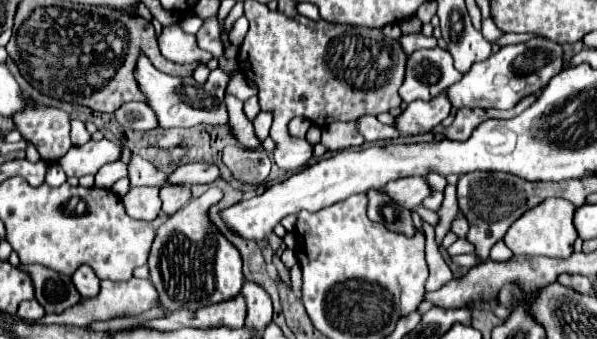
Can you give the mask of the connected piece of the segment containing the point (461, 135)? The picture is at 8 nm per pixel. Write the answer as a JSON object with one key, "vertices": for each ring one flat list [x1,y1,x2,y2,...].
{"vertices":[[534,95,522,99,516,107,508,109,508,111,500,111,500,109,488,109,488,111,476,111,476,109,470,109,470,107,464,107,456,113,456,119,450,127,434,127,432,133,442,133,446,139,452,139,452,141,464,141,468,139,468,135,472,135,472,131,476,129,476,125,484,123,486,119,512,119,516,115,520,115,520,111,524,111,524,107,530,107,532,103,536,101]]}

